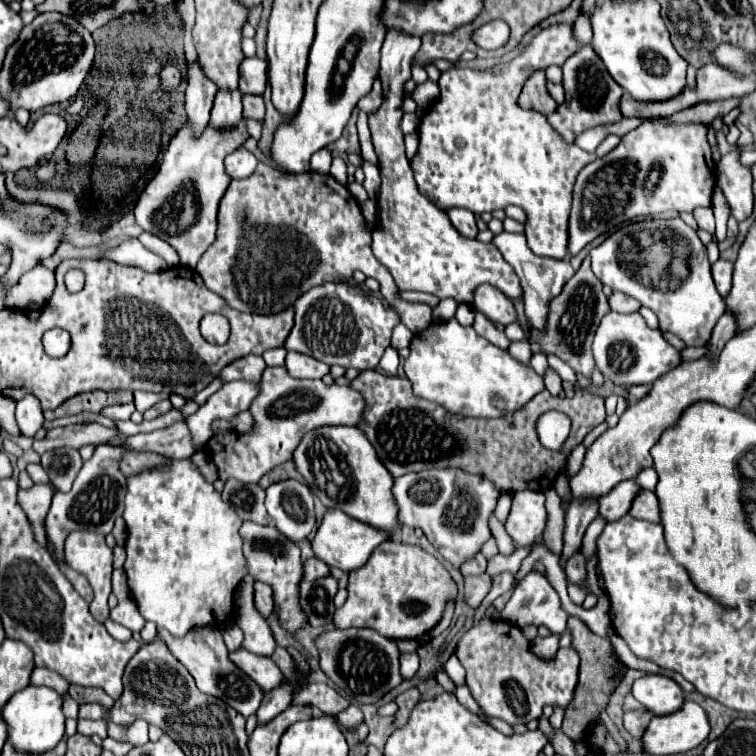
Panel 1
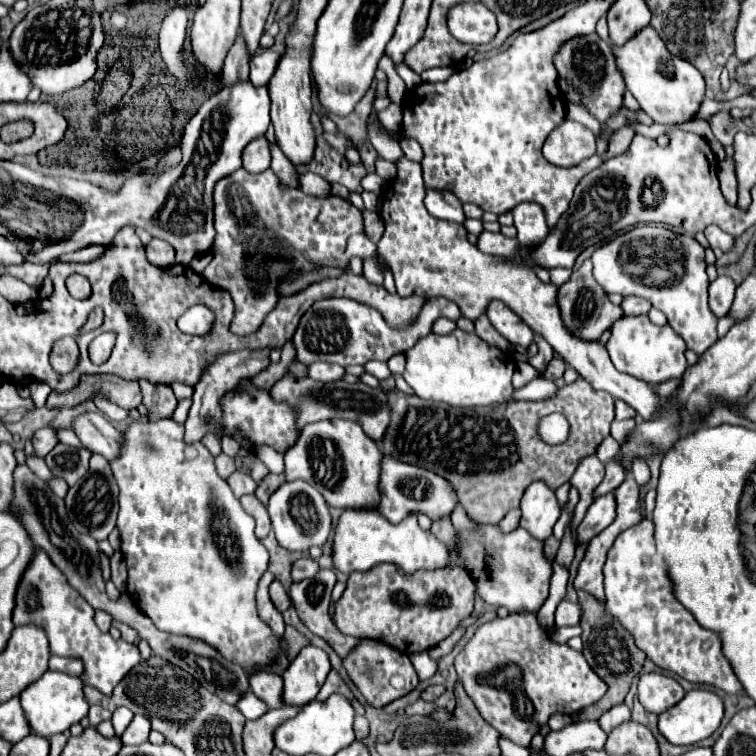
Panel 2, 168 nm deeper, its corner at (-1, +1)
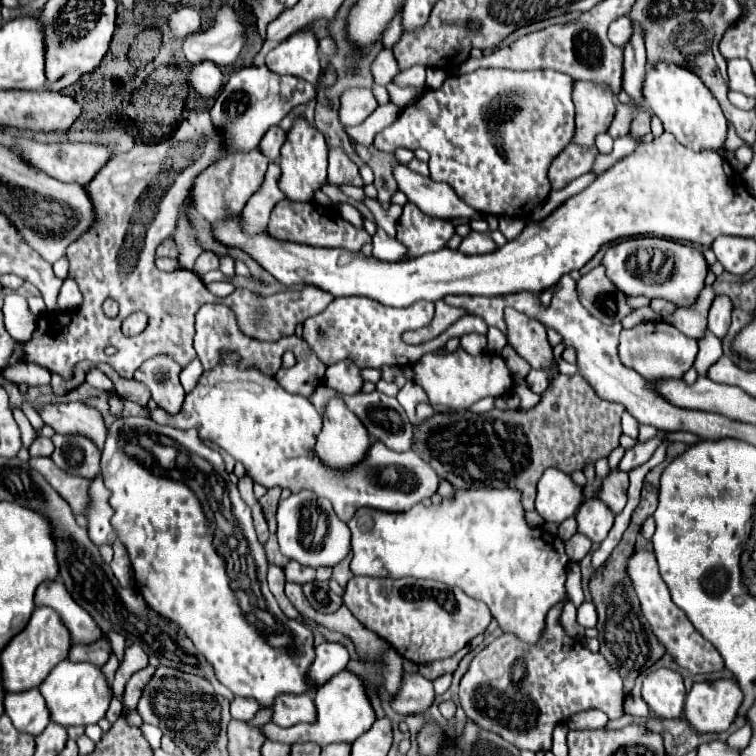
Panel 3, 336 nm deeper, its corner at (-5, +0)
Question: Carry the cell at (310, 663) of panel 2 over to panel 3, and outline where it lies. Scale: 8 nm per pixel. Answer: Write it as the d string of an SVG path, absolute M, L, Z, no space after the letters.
M322 643L316 647L316 659L312 661L312 667L306 675L308 685L312 689L322 687L328 679L332 679L336 673L340 673L348 663L348 651L340 643Z

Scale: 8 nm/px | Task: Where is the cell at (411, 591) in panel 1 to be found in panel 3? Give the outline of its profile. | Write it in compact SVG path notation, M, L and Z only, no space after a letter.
M352 577L346 585L344 605L366 629L390 643L404 659L418 665L454 655L484 631L492 619L486 603L472 599L460 587L416 579Z

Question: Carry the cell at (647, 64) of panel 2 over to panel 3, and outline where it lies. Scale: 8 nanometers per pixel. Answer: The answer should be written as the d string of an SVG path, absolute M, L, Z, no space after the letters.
M664 61L656 63L654 67L648 67L642 95L644 95L644 103L662 121L664 131L672 133L680 143L684 143L692 151L700 151L700 149L718 151L724 145L728 121L716 97L708 91L708 87L704 87L698 75L692 75L692 71L688 71L686 67Z

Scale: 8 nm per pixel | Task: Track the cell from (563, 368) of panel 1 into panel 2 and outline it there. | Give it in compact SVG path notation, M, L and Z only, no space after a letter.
M492 302L492 306L488 306L488 318L492 326L510 344L522 346L522 348L528 348L532 344L534 332L530 330L530 326L520 322L520 318L516 318L516 314L512 314L512 310L508 310L508 306L504 306L502 302Z

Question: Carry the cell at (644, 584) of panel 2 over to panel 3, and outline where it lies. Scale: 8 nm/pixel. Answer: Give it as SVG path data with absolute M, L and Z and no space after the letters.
M638 549L634 551L634 555L630 555L628 565L626 565L626 575L632 581L634 593L640 601L642 607L642 615L646 617L646 621L652 627L652 633L656 635L656 639L660 639L660 643L664 645L666 653L684 669L690 669L696 675L704 675L704 673L716 673L724 669L724 663L720 659L720 653L712 647L712 643L708 643L694 627L692 623L688 623L688 619L684 619L684 613L672 603L670 595L668 595L668 587L662 581L660 573L658 573L658 563L654 557L654 551L648 549Z

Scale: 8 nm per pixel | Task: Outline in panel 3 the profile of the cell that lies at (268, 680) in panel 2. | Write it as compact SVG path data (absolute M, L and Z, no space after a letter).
M278 695L272 703L272 721L280 727L292 727L296 723L312 723L316 719L314 703L310 695Z

